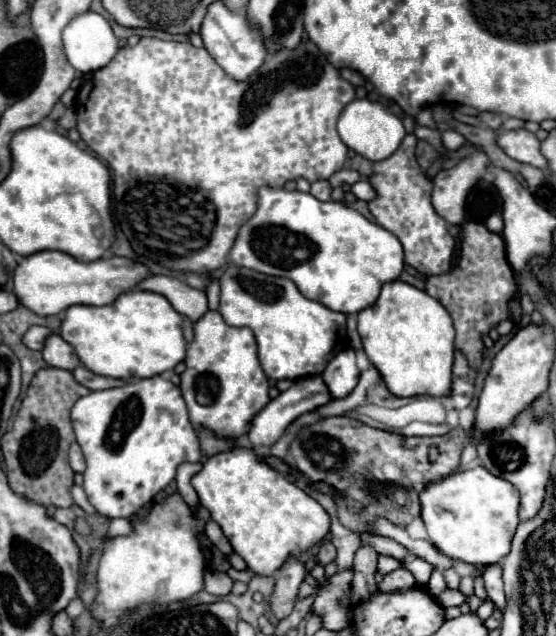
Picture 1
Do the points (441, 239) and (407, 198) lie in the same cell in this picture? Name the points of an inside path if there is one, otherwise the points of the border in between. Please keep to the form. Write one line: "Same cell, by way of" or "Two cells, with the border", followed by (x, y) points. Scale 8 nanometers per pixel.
Same cell, by way of (434, 235), (425, 210), (411, 205)

